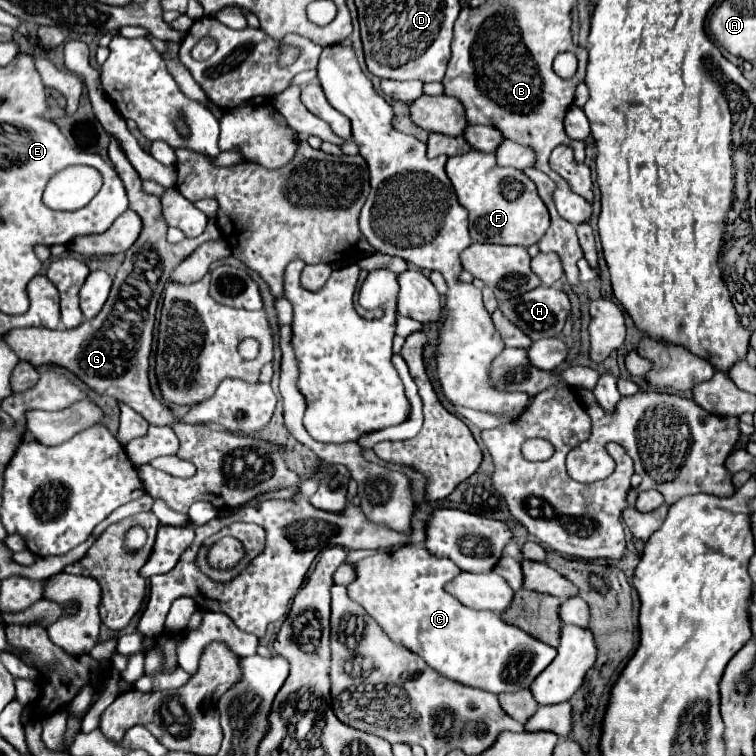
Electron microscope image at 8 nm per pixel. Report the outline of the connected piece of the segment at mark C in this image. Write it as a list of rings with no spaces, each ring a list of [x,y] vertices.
[[[406,545],[394,553],[378,553],[356,563],[356,581],[348,585],[348,595],[360,603],[376,623],[396,641],[406,645],[410,651],[424,657],[424,661],[436,669],[440,675],[446,675],[452,681],[462,685],[486,689],[490,693],[514,693],[518,689],[530,689],[532,681],[542,673],[556,657],[556,649],[522,633],[522,629],[502,621],[500,613],[494,611],[476,611],[464,607],[456,597],[444,591],[444,585],[452,581],[460,569],[446,557],[432,557],[422,545]]]

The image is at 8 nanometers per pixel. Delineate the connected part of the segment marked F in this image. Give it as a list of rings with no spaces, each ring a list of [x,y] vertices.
[[[468,151],[464,155],[448,157],[446,173],[452,181],[456,197],[470,213],[470,237],[476,243],[496,243],[486,239],[500,239],[498,245],[530,247],[550,227],[550,215],[544,201],[538,197],[534,181],[514,167],[498,167],[494,153]]]

